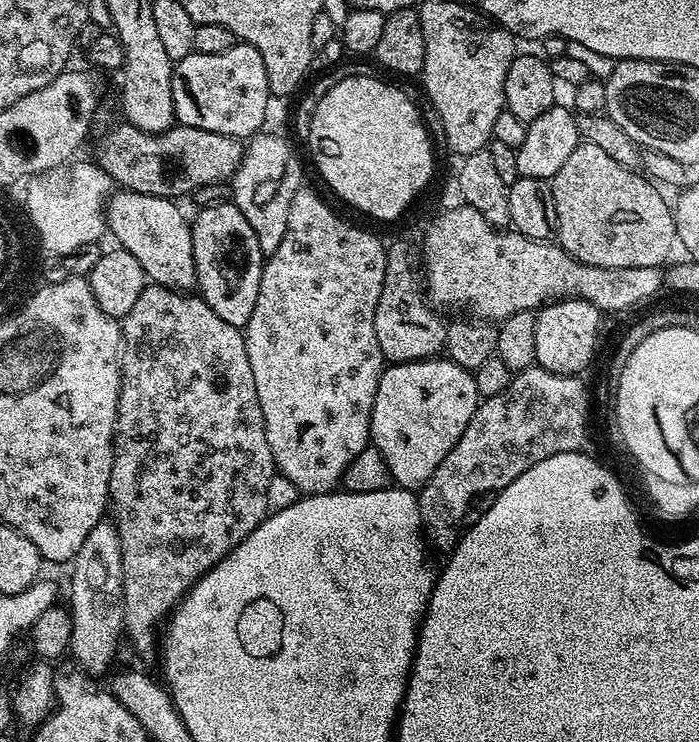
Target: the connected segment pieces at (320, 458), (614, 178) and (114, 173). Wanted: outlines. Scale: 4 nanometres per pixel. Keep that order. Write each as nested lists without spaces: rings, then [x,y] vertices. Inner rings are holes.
[[[302,186],[298,190],[298,194],[294,194],[294,202],[290,202],[290,218],[286,218],[286,238],[282,238],[282,243],[278,245],[278,250],[274,250],[264,261],[264,269],[262,270],[262,282],[258,286],[258,302],[254,302],[254,314],[250,314],[250,322],[248,327],[243,329],[244,341],[246,342],[246,354],[250,358],[250,366],[254,370],[254,386],[258,386],[258,402],[262,406],[262,418],[266,426],[266,442],[270,442],[270,454],[276,463],[276,470],[279,475],[290,478],[290,482],[294,482],[294,486],[298,486],[301,494],[309,496],[321,496],[327,492],[337,491],[338,485],[343,481],[346,466],[350,466],[350,462],[354,462],[354,458],[358,458],[358,454],[362,454],[362,450],[369,447],[370,437],[372,434],[372,411],[374,410],[374,394],[378,394],[378,382],[383,374],[386,361],[382,350],[378,350],[378,337],[374,334],[374,310],[378,310],[378,294],[382,294],[382,282],[386,274],[386,251],[385,241],[380,241],[372,232],[367,232],[364,228],[359,228],[356,224],[351,224],[348,220],[343,220],[322,197],[316,192],[311,192],[308,186]]]
[[[581,142],[550,183],[558,243],[578,262],[599,268],[660,268],[672,252],[672,243],[677,243],[676,218],[669,201],[668,204],[664,201],[665,193],[639,171],[614,162],[614,158],[598,146]]]
[[[127,122],[121,125],[107,134],[96,163],[117,187],[129,192],[169,198],[187,197],[202,186],[231,181],[244,157],[245,141],[239,136],[214,134],[214,130],[181,123],[159,134],[143,132]]]

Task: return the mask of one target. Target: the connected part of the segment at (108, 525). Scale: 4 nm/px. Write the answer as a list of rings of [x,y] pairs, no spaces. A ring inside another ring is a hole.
[[[100,521],[90,530],[78,554],[73,556],[70,567],[68,609],[72,624],[68,652],[81,671],[98,678],[109,668],[124,634],[121,539],[111,521]]]

